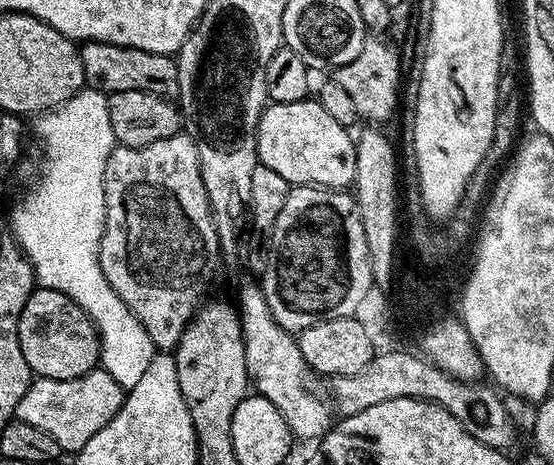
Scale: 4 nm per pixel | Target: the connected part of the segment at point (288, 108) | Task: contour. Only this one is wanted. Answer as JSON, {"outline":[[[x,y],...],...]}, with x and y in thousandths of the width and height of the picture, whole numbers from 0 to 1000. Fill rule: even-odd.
{"outline":[[[572,213],[534,222],[487,222],[466,260],[466,344],[491,359],[525,400],[578,398],[583,406],[630,409],[643,376],[641,297],[634,280],[606,265]]]}

